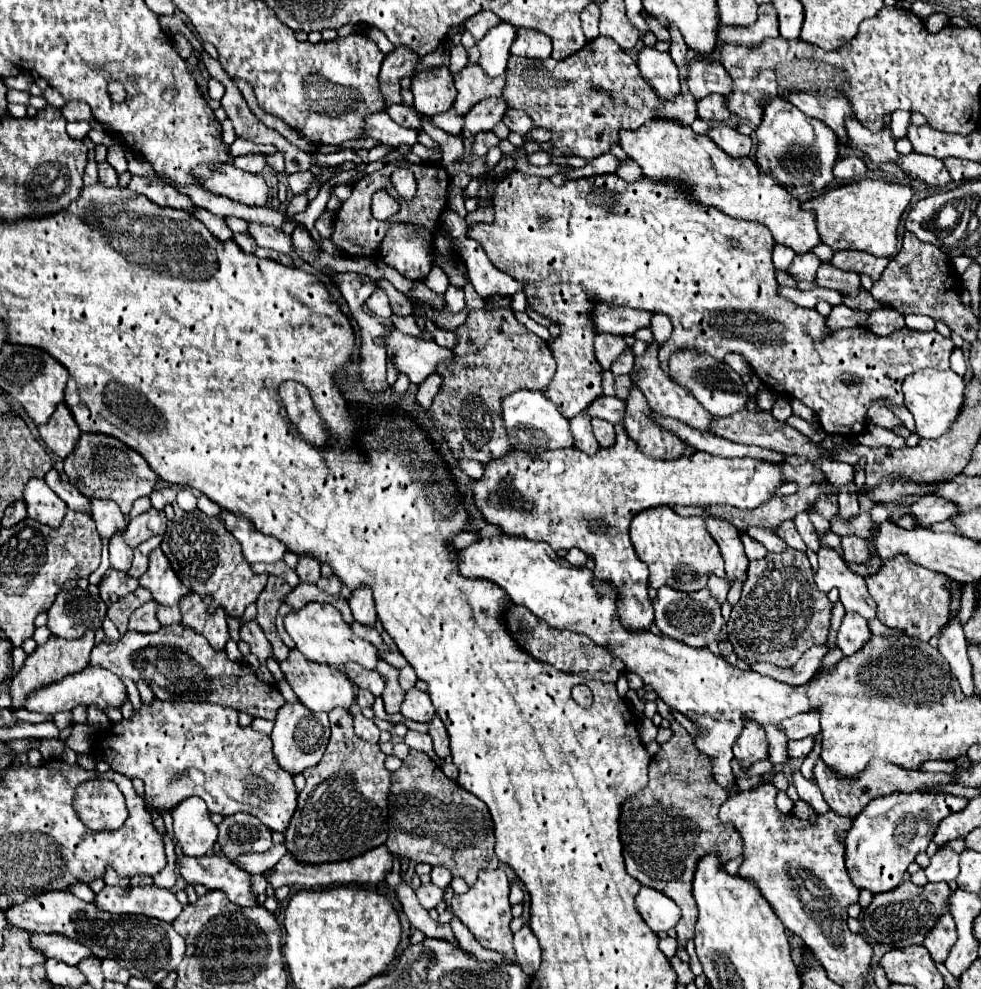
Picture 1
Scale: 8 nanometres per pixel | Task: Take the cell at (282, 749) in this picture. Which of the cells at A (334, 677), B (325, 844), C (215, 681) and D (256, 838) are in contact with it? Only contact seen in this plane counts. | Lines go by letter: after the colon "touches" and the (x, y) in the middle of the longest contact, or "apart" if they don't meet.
A: touches (309, 708)
B: touches (326, 744)
C: touches (277, 710)
D: apart

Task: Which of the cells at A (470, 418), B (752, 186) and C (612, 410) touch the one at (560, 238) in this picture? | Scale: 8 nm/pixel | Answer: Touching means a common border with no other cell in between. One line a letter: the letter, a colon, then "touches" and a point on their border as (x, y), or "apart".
A: touches (554, 374)
B: touches (711, 205)
C: touches (590, 401)

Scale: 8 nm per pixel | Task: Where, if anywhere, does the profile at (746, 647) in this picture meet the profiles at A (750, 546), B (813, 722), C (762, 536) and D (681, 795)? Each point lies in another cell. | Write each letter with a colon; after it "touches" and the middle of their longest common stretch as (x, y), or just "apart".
A: touches (758, 558)
B: apart
C: touches (779, 552)
D: apart

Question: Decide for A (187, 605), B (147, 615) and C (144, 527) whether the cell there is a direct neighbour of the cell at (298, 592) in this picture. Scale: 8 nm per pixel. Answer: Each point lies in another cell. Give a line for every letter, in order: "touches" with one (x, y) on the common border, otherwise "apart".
A: apart
B: apart
C: apart

